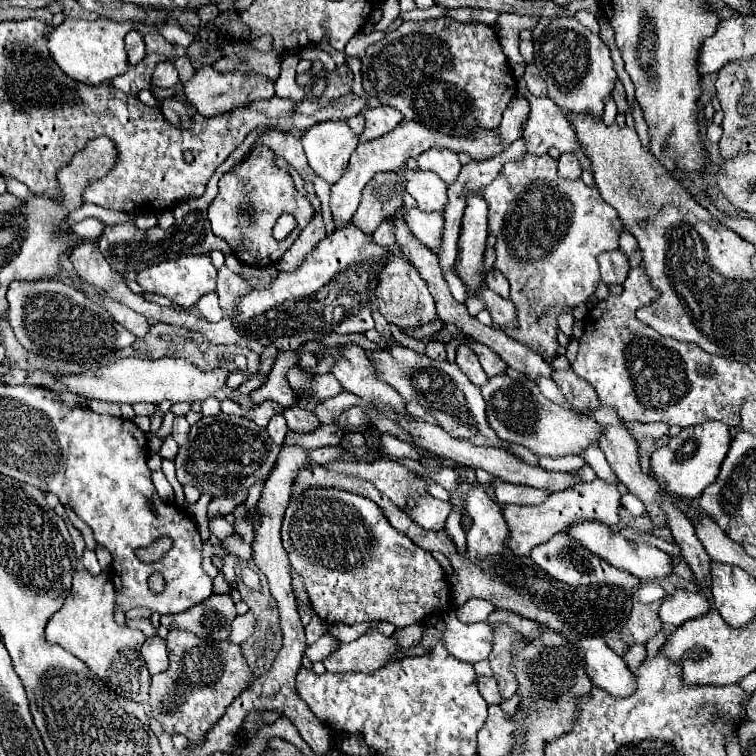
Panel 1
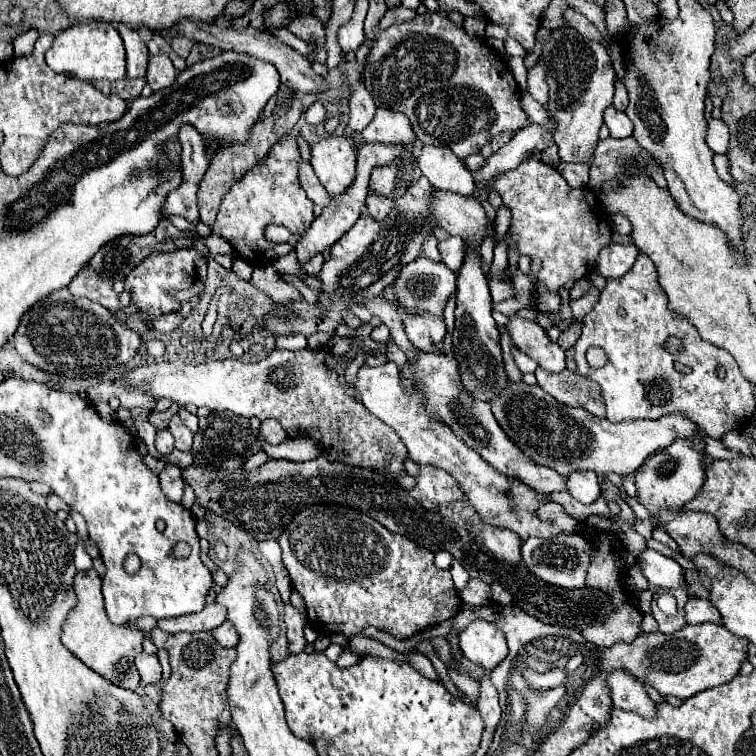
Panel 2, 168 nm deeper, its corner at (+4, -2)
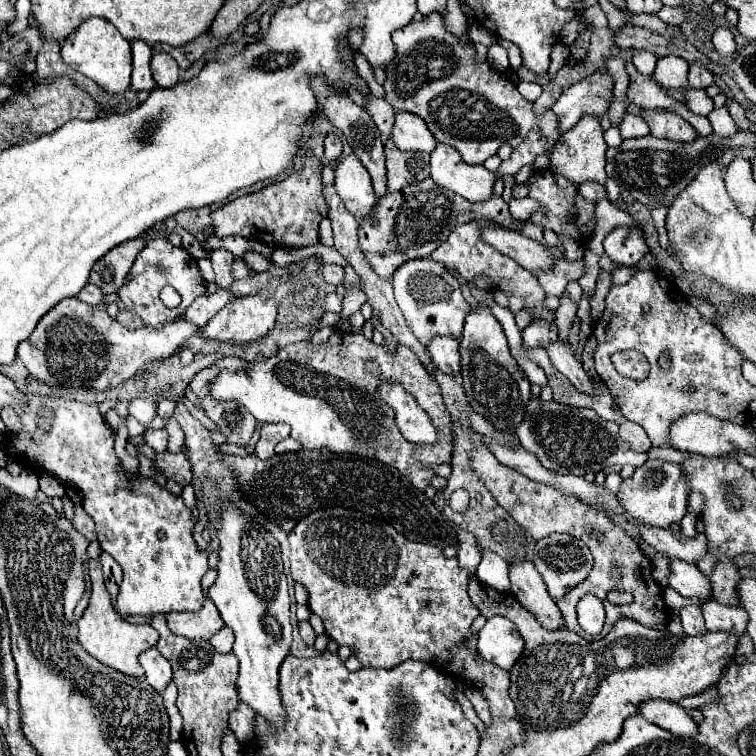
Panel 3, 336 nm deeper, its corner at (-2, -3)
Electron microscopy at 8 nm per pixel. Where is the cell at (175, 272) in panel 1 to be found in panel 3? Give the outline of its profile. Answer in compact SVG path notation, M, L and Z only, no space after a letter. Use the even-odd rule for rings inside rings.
M153 227L151 231L145 231L143 237L147 239L143 251L137 255L131 271L127 273L127 279L125 279L125 285L121 287L121 291L117 293L119 299L125 303L125 307L133 313L137 313L145 325L149 327L159 327L161 323L169 323L169 319L177 319L177 315L183 315L185 309L201 295L207 293L207 283L197 267L197 261L183 249L183 247L175 247L171 245L171 241L157 229ZM165 285L171 285L179 291L181 295L181 305L177 305L175 309L167 309L161 299L159 299L159 291L165 287Z

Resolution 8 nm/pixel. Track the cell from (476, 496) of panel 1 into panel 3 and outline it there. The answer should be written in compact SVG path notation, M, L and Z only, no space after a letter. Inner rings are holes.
M529 561L511 565L509 569L511 577L511 591L517 597L517 601L527 607L533 617L547 627L549 631L557 631L565 627L563 615L551 595L547 593L547 585L543 583L543 577L537 573L535 565Z

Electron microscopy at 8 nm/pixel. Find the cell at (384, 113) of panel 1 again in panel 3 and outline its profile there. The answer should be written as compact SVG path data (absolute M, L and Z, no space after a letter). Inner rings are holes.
M397 111L397 119L391 131L391 139L397 141L397 147L401 151L423 151L431 153L437 145L435 137L429 133L425 121L407 111Z

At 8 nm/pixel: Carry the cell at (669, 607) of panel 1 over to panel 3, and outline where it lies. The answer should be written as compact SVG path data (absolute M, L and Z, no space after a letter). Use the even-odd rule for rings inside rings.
M715 599L703 603L703 617L709 631L727 631L741 637L747 629L747 613L741 607L725 607Z

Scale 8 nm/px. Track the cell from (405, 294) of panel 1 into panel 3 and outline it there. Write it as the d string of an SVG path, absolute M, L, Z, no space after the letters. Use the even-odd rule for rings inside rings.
M437 337L429 343L429 353L433 365L447 375L457 375L461 371L461 357L459 357L459 341L449 337Z

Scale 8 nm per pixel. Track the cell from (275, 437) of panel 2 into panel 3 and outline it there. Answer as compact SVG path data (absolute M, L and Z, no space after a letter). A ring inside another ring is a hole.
M266 423L259 431L259 441L257 441L257 458L261 460L270 459L275 455L273 447L289 437L289 425L286 423Z

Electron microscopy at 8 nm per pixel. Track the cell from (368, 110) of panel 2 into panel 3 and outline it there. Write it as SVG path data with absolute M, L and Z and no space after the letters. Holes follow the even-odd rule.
M379 97L365 99L365 103L367 103L367 113L373 117L379 131L383 135L389 135L393 123L395 123L395 109L385 99L379 99Z

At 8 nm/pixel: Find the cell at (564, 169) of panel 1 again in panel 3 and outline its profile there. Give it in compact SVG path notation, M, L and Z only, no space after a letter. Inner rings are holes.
M587 181L579 187L579 193L583 195L583 199L591 201L591 203L597 203L599 199L605 199L607 197L607 191L605 191L605 185L601 183L595 183L595 181Z

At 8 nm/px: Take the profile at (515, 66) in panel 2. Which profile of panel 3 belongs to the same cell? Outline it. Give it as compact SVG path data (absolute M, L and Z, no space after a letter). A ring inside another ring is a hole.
M519 81L519 83L517 83L517 89L519 89L519 93L521 93L527 101L535 101L535 99L541 95L541 91L543 91L541 85L537 85L537 83L527 83L527 81Z

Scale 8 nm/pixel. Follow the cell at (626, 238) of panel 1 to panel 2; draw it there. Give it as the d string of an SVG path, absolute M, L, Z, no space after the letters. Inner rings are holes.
M613 216L611 220L613 220L613 230L615 230L617 234L621 234L621 236L629 236L629 234L631 234L631 224L629 224L627 218L623 218L623 216Z

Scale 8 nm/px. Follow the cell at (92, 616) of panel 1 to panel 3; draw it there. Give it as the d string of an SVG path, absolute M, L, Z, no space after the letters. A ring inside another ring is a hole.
M91 559L89 561L89 575L91 575L91 599L89 605L83 613L83 617L77 621L79 627L79 643L87 649L89 655L93 655L95 659L99 659L101 663L105 663L107 667L113 667L125 675L133 675L133 677L143 677L143 667L139 665L137 657L139 653L147 651L149 647L153 647L159 639L159 633L151 627L151 625L131 625L127 621L123 621L109 599L109 593L105 589L103 583L103 571L101 571L101 563L99 559Z

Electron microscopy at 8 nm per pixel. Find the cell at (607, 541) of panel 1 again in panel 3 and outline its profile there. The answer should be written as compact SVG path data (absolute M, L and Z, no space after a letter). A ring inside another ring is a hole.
M671 559L669 587L683 597L699 597L707 601L711 597L711 581L691 563Z

